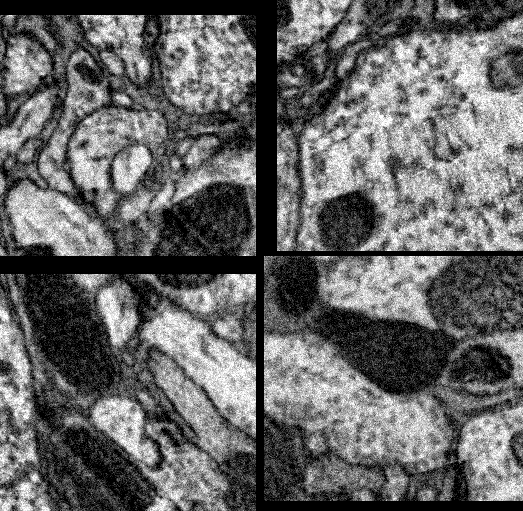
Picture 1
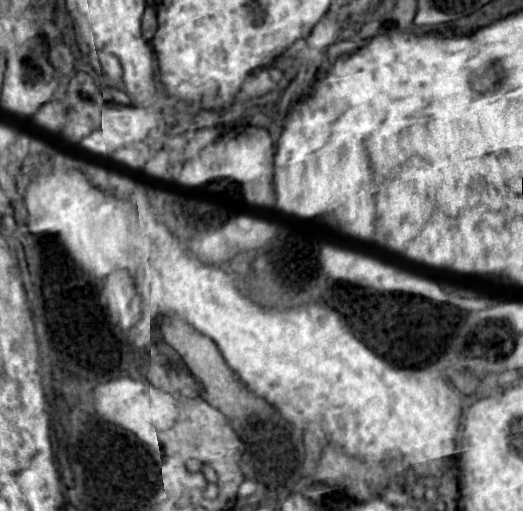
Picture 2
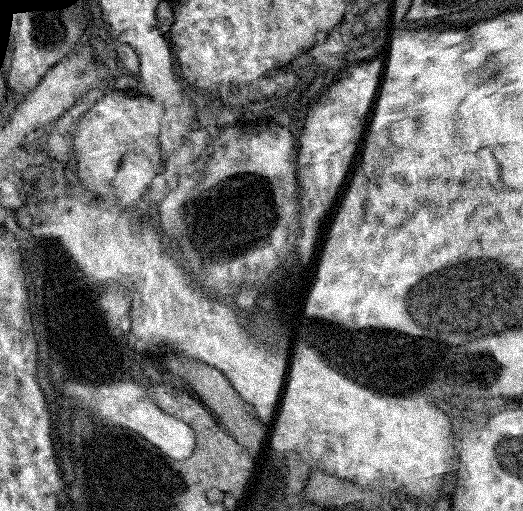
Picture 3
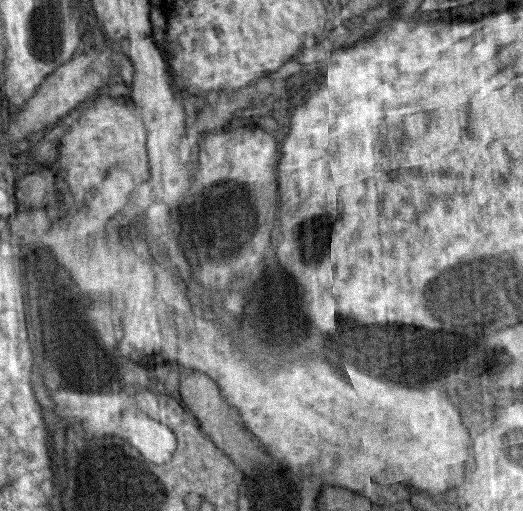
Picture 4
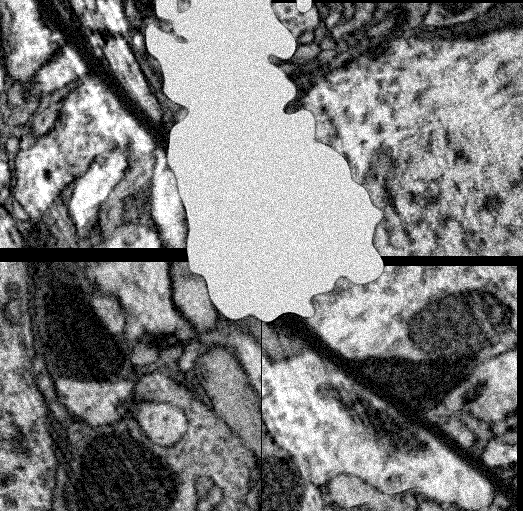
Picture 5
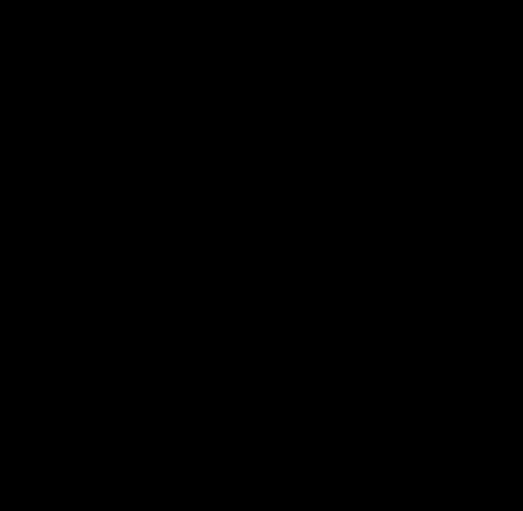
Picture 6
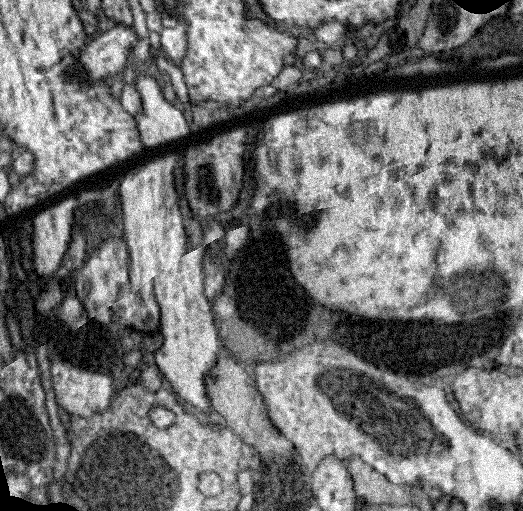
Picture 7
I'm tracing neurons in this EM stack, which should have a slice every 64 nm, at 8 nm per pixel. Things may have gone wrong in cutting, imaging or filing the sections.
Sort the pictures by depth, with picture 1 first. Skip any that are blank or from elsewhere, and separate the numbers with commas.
1, 2, 3, 4, 5, 7

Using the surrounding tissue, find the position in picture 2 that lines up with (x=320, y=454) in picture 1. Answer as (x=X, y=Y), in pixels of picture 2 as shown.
(x=321, y=440)

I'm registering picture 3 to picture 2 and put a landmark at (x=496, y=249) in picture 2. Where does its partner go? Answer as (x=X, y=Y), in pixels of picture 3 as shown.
(x=490, y=237)

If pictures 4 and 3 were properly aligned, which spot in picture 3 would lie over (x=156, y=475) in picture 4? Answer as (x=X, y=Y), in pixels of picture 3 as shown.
(x=176, y=470)

